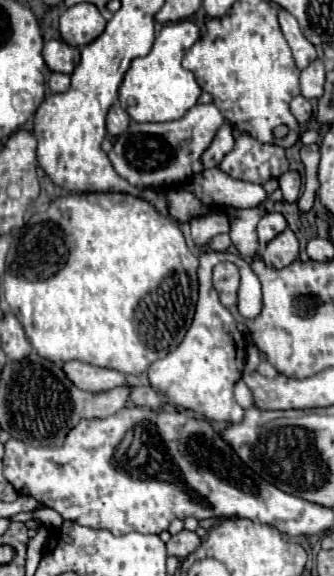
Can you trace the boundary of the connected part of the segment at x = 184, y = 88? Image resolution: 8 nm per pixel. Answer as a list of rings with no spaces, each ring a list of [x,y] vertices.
[[[183,20],[165,24],[155,38],[151,52],[143,58],[133,58],[119,86],[119,104],[135,122],[169,122],[179,120],[199,100],[201,88],[193,72],[181,66],[185,52],[201,38],[195,22]]]

